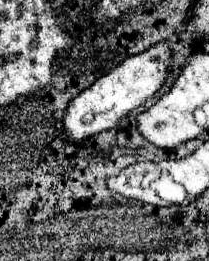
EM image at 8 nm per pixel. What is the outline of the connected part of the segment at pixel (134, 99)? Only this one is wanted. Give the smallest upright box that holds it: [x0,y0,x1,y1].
[64,42,172,142]

